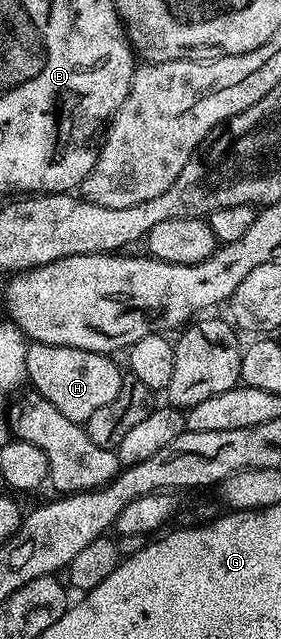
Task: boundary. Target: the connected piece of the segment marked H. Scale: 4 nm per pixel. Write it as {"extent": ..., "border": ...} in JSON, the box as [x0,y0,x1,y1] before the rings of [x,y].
{"extent":[26,343,124,425],"border":[[[31,343],[26,350],[26,380],[28,384],[31,384],[35,388],[37,395],[41,399],[51,403],[57,410],[60,410],[64,417],[70,419],[72,422],[85,425],[88,418],[92,418],[92,414],[96,414],[96,410],[100,410],[100,406],[108,406],[116,398],[116,394],[120,394],[120,386],[122,385],[122,377],[124,375],[123,369],[118,369],[117,359],[111,358],[104,352],[93,352],[92,350],[80,350],[79,348],[73,348],[72,346],[56,346],[55,344],[35,344]]]}

